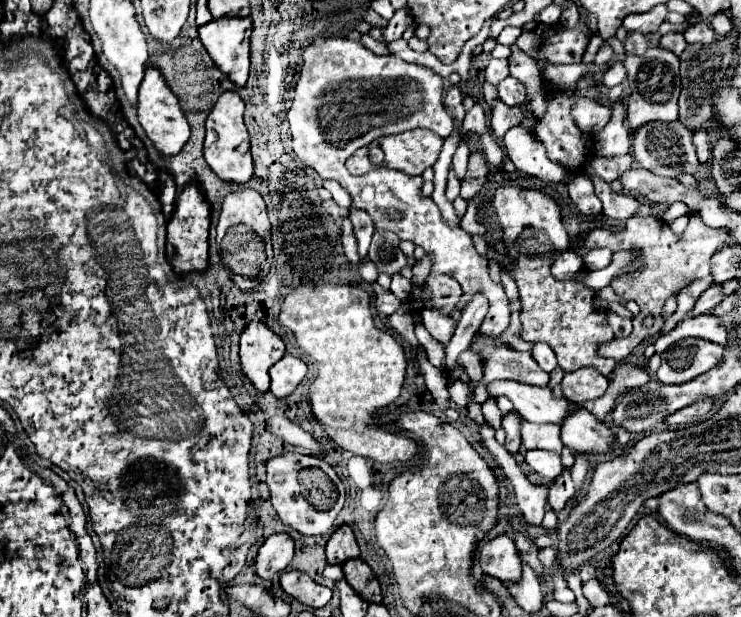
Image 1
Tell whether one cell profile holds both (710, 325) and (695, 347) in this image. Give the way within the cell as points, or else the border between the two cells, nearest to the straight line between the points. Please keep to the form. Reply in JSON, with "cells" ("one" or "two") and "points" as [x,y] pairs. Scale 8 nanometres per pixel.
{"cells":"two","points":[[661,355],[674,342],[687,337],[703,338],[716,344],[725,345]]}

